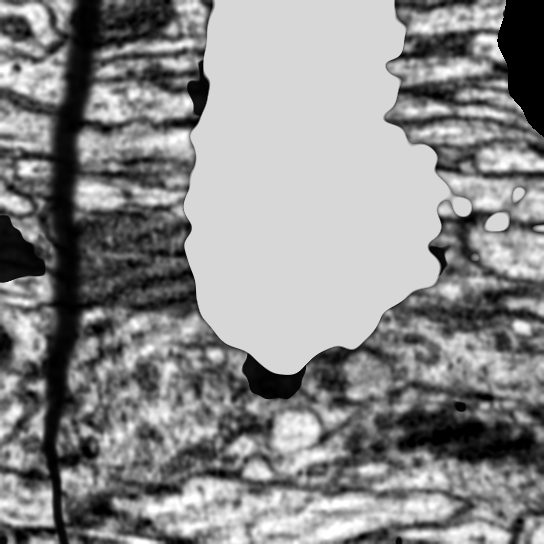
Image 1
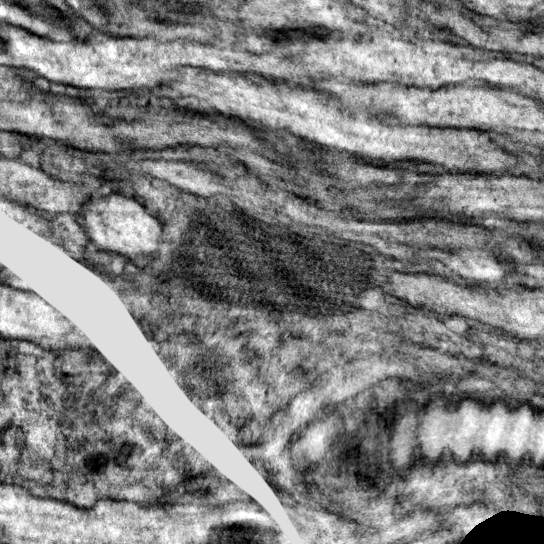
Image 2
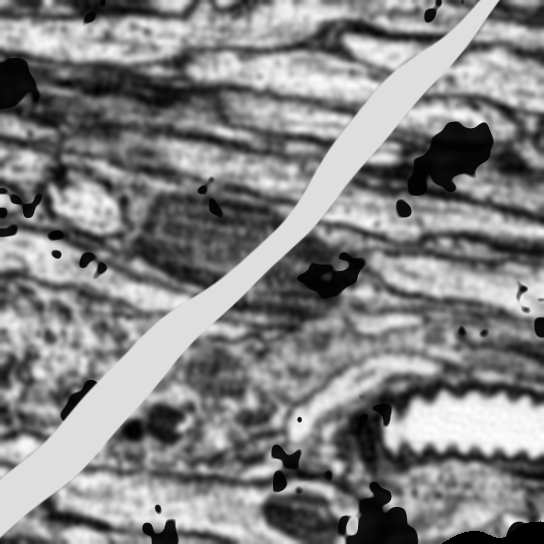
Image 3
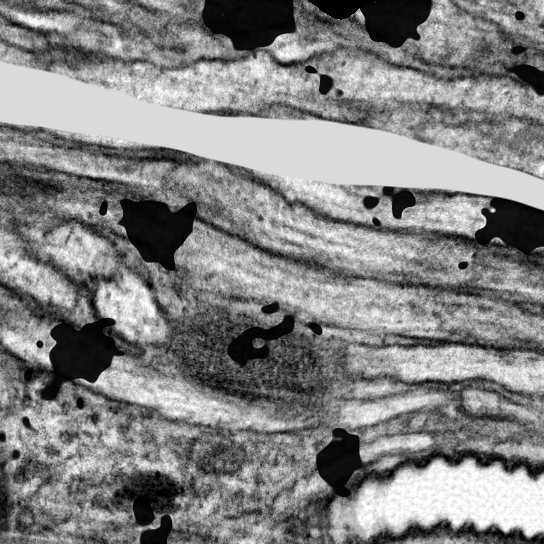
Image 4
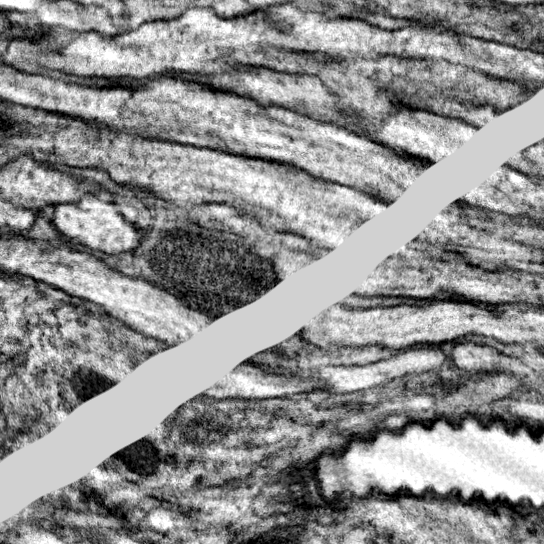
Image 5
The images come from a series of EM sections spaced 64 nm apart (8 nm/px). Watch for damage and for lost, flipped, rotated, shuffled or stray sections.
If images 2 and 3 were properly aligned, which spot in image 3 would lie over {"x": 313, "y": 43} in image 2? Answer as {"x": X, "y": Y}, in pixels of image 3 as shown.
{"x": 264, "y": 8}

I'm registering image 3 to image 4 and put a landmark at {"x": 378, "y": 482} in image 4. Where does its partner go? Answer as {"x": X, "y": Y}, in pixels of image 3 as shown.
{"x": 396, "y": 403}

